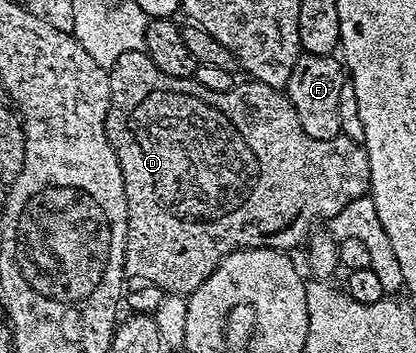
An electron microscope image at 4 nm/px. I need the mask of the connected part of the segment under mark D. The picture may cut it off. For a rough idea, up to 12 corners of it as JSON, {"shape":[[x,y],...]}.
{"shape":[[109,69],[123,271],[188,297],[371,191],[286,91]]}

